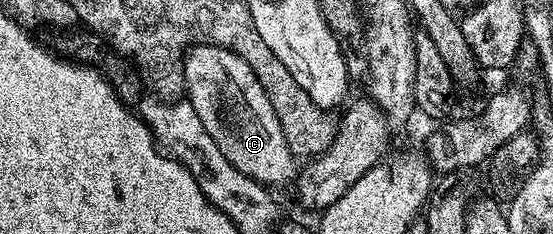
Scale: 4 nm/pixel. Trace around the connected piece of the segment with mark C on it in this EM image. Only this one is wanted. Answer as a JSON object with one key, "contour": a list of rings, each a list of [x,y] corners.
{"contour":[[[195,44],[186,51],[184,69],[188,100],[192,108],[196,108],[196,116],[204,120],[208,136],[216,140],[226,159],[244,172],[244,176],[267,188],[293,183],[296,178],[295,151],[291,150],[284,136],[284,128],[268,92],[264,92],[256,72],[238,51],[223,46]]]}

